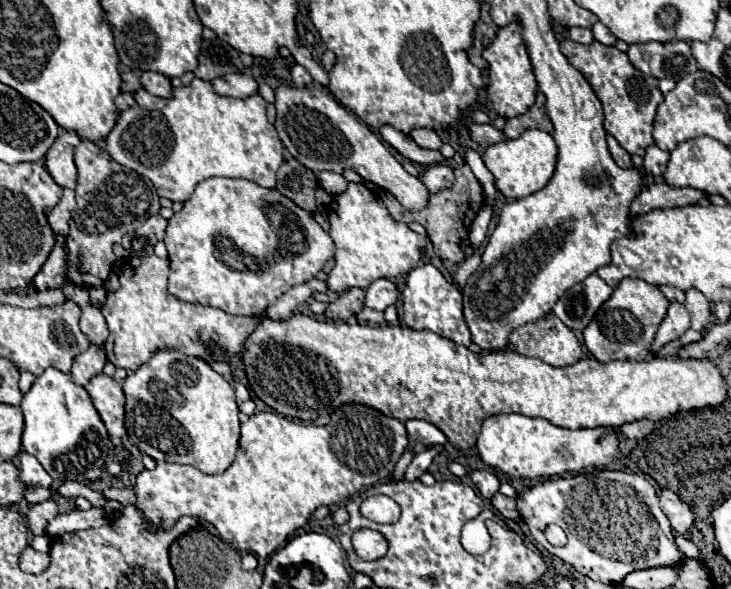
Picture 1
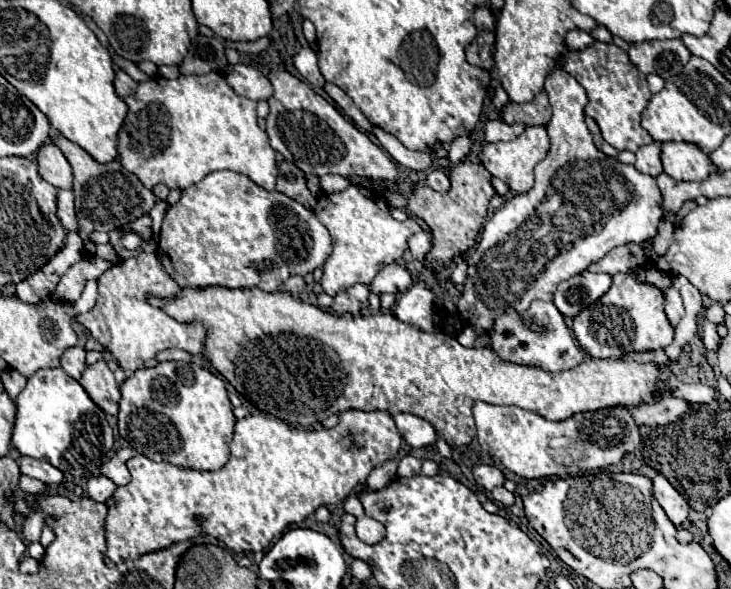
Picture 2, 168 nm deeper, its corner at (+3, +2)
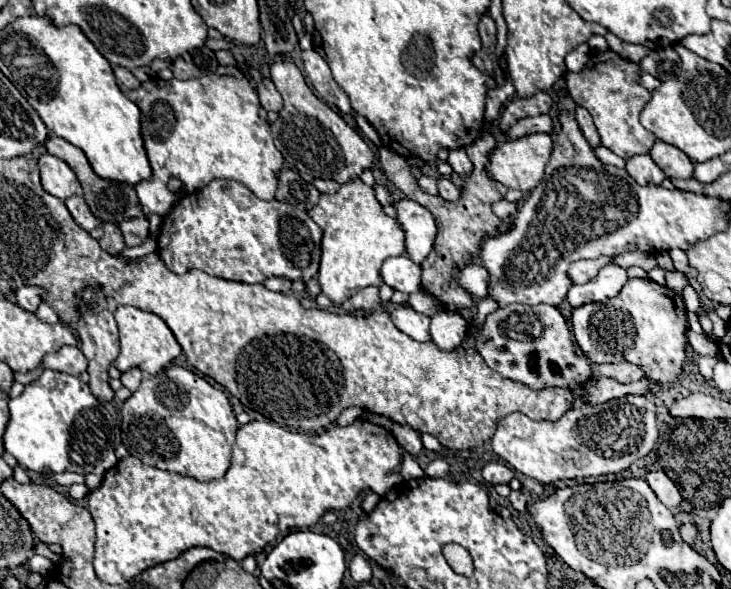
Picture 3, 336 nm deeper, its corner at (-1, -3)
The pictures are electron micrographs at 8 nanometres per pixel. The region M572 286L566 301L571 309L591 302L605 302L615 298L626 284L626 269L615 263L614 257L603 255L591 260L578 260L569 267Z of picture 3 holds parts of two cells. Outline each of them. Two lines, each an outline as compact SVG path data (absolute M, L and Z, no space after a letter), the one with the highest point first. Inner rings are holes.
M606 255L591 260L578 260L578 262L573 262L569 267L569 276L572 284L585 284L585 282L593 280L598 272L601 271L601 268L614 263L614 257Z
M616 263L601 268L597 276L585 284L572 284L567 291L566 301L571 309L591 302L605 302L615 298L627 280L626 269Z

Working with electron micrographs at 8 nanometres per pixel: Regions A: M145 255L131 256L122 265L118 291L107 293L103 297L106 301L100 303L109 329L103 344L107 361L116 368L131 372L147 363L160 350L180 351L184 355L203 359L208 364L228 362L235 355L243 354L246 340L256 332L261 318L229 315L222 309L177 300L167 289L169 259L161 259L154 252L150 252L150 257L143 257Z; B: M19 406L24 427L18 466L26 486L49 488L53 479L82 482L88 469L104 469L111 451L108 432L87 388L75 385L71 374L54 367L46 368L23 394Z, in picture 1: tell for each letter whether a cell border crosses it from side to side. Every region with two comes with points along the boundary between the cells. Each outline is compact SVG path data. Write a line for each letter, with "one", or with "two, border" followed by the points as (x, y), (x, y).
A: one
B: two, border (22, 450), (29, 452), (53, 478)

